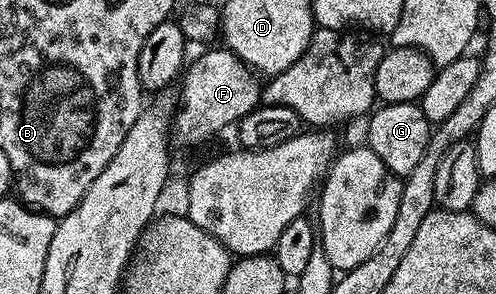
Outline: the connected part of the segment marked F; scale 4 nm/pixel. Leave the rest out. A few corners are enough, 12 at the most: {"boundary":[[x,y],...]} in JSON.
{"boundary":[[209,48],[180,79],[171,134],[213,138],[262,105],[239,56]]}

